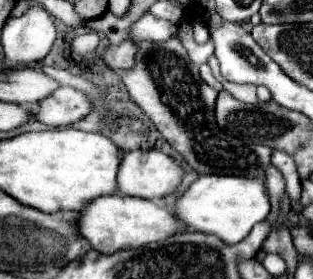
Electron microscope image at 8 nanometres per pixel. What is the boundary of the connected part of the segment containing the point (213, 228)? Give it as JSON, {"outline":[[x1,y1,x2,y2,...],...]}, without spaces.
{"outline":[[206,174,200,176,174,206,174,214,196,232,214,234,226,244,236,244,244,240,256,222,266,220,270,212,268,192,262,178,244,178,244,176,222,176]]}

